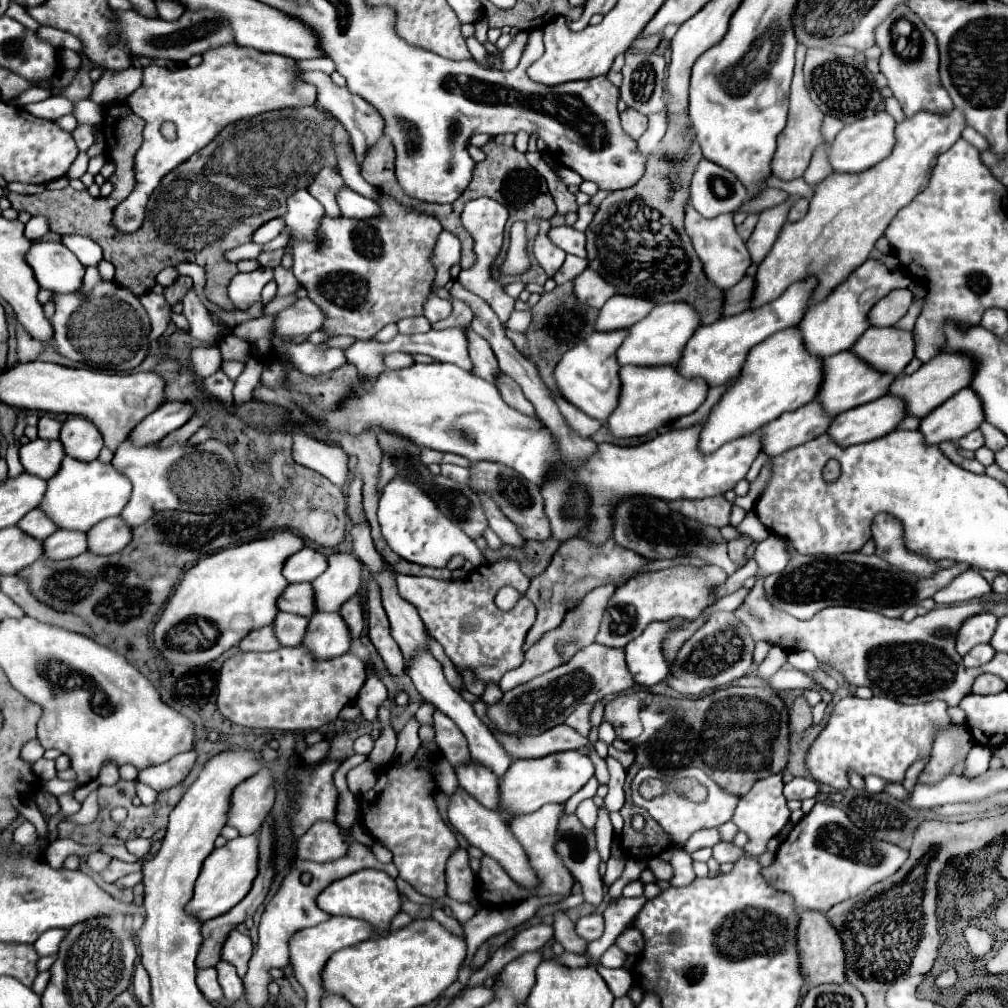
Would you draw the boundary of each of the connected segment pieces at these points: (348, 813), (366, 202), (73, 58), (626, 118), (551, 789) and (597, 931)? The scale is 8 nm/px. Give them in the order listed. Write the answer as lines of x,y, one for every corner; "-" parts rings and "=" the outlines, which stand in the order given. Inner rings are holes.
353,755
349,759
345,759
341,763
341,767
337,769
335,773
335,785
339,789
339,805
337,805
337,823
341,827
351,827
355,821
357,821
357,815
359,815
359,801
357,797
347,789
347,781
345,781
345,773
363,763
367,759
367,755
=
341,187
341,191
337,193
337,205
341,207
343,217
349,217
349,219
381,217
381,209
375,201
361,197
359,193
351,191
349,187
=
61,49
59,51
59,59
61,59
61,67
63,69
79,69
81,67
81,55
77,51
=
625,109
621,113
621,123
623,123
623,129
633,139
639,139
643,135
643,131
647,129
647,117
643,113
637,113
635,109
=
561,751
541,759
517,759
511,763
505,777
499,779
499,785
501,785
499,813
503,817
527,815
537,811
545,803
565,803
593,777
593,773
595,769
591,759
579,751
=
587,915
575,921
575,933
585,941
595,941
603,933
603,917
601,915

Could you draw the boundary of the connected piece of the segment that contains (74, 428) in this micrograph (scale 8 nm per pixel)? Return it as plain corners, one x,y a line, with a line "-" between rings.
73,417
63,423
59,441
63,443
65,455
77,461
93,461
103,449
103,437
97,427
81,417

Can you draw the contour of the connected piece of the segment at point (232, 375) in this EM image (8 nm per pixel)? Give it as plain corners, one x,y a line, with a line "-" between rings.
223,361
221,363
221,369
223,369
223,373
231,379
231,381
235,381
239,375
241,375
241,371
243,371
243,363
239,363
239,361

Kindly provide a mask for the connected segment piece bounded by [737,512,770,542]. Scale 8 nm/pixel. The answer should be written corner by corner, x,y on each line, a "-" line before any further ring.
755,512
747,513
737,529
741,533
749,535
756,542
761,542
770,535
769,530
759,521

